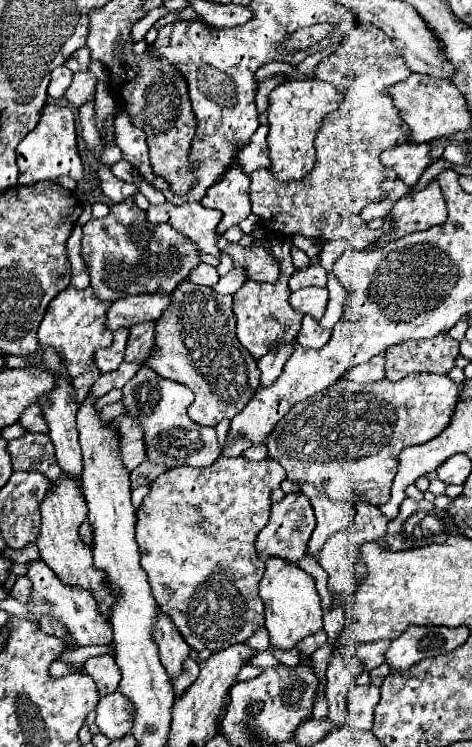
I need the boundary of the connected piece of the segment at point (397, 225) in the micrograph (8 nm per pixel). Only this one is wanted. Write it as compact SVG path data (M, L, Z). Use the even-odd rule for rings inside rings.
M430 181L426 189L418 193L398 199L390 211L390 217L392 229L376 241L372 241L366 249L378 249L408 233L426 231L432 225L436 225L436 221L446 221L446 203L436 181Z

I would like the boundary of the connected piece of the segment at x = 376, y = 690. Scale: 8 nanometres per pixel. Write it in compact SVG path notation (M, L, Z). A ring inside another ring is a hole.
M356 685L348 693L348 711L354 719L354 725L362 731L372 729L374 709L380 701L380 687L376 685Z

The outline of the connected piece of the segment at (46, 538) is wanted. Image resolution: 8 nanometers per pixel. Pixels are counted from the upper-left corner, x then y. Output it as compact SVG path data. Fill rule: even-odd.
M62 473L56 481L52 481L52 487L48 489L48 495L40 503L40 513L42 513L42 525L40 533L36 539L36 545L40 549L42 561L58 573L60 579L68 585L78 585L82 589L88 589L96 603L100 605L102 613L108 617L110 605L112 605L112 595L110 589L104 585L104 573L92 565L92 551L88 545L84 545L78 537L78 527L86 519L86 505L84 505L84 495L80 491L80 483L76 477Z

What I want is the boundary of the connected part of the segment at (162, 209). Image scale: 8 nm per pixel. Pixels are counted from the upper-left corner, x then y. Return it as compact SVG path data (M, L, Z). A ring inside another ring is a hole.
M162 203L162 205L150 205L148 209L148 219L156 223L166 221L172 223L174 229L182 231L186 237L196 241L202 253L210 255L220 255L218 249L218 233L216 227L222 221L222 213L216 209L206 209L200 203L184 203L184 205L172 205L172 203Z

